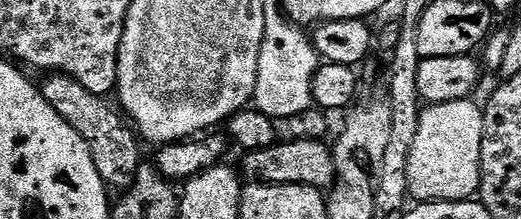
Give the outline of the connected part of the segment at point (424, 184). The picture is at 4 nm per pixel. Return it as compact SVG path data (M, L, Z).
M468 99L427 105L420 112L417 137L408 157L408 191L416 202L469 201L478 194L483 111L475 103Z

